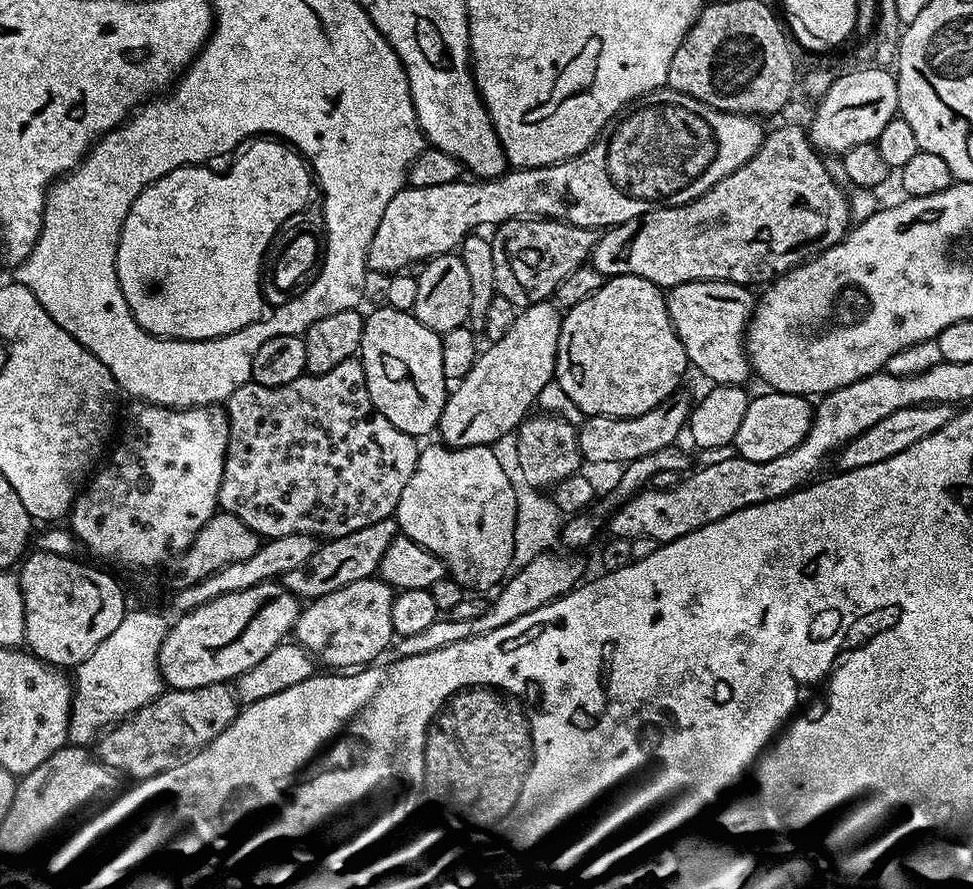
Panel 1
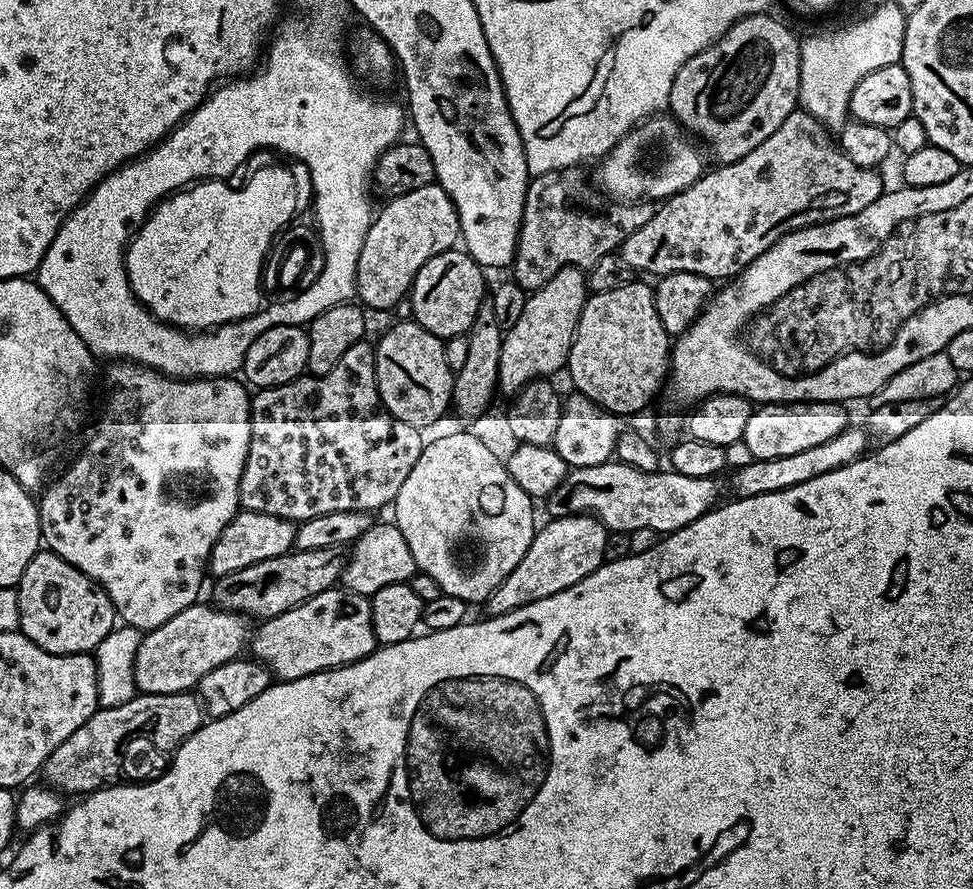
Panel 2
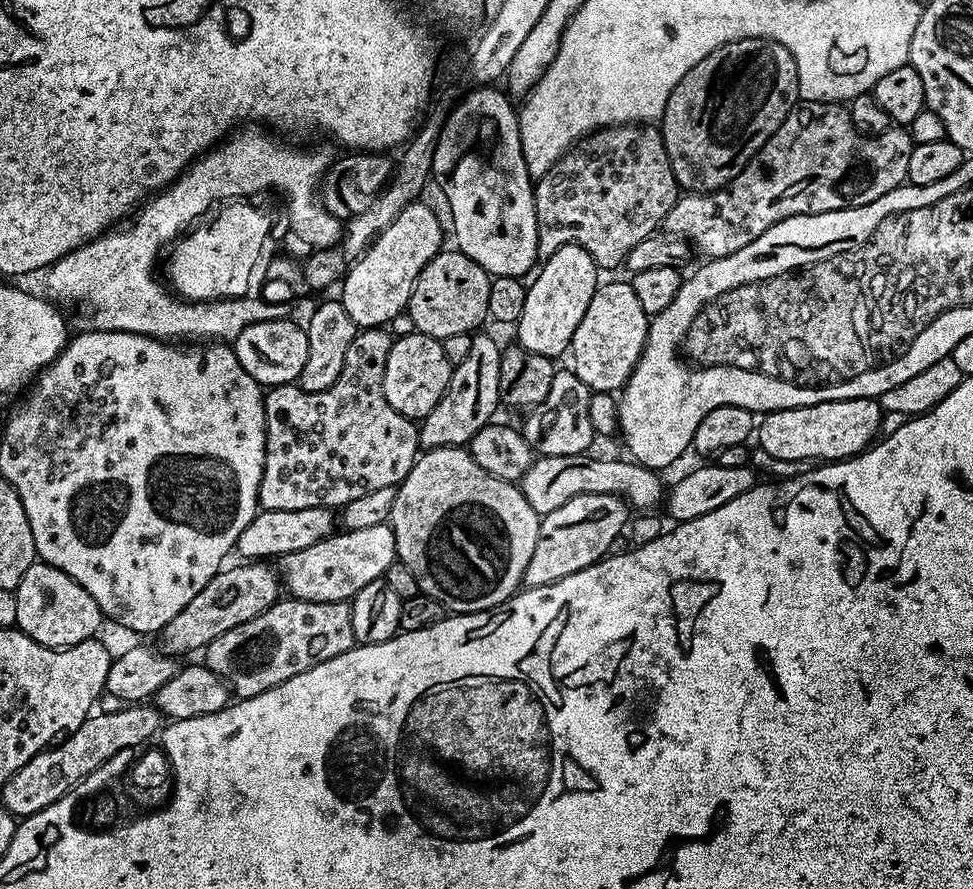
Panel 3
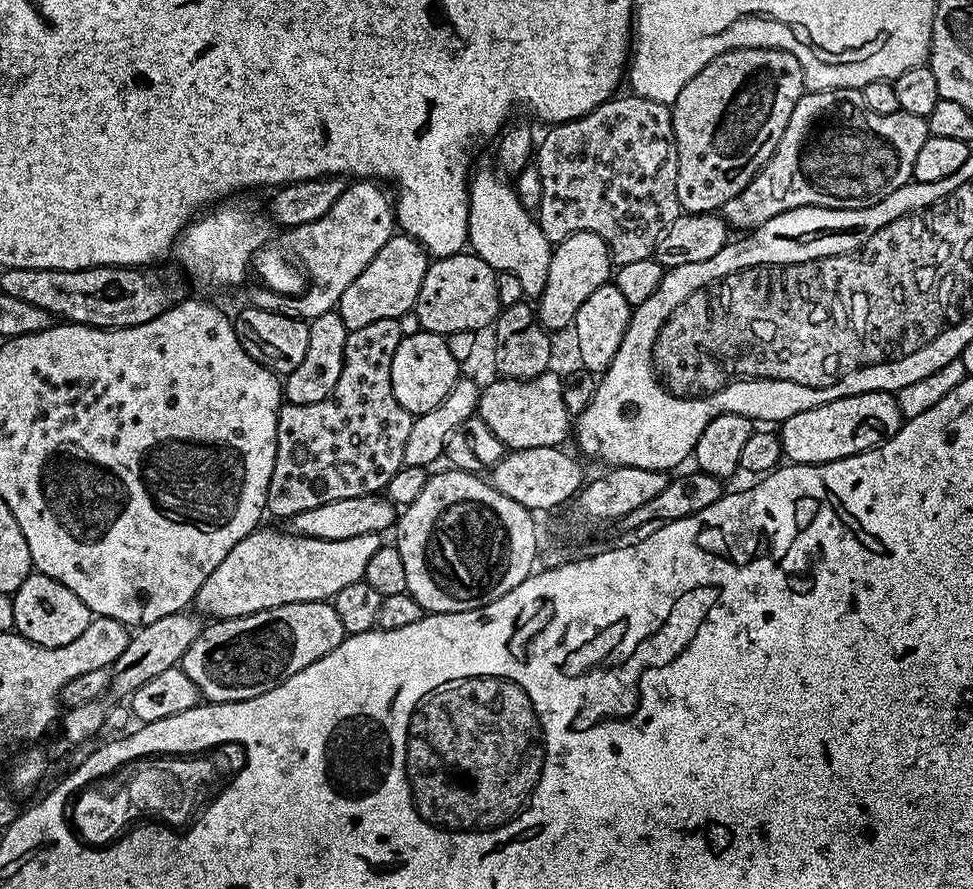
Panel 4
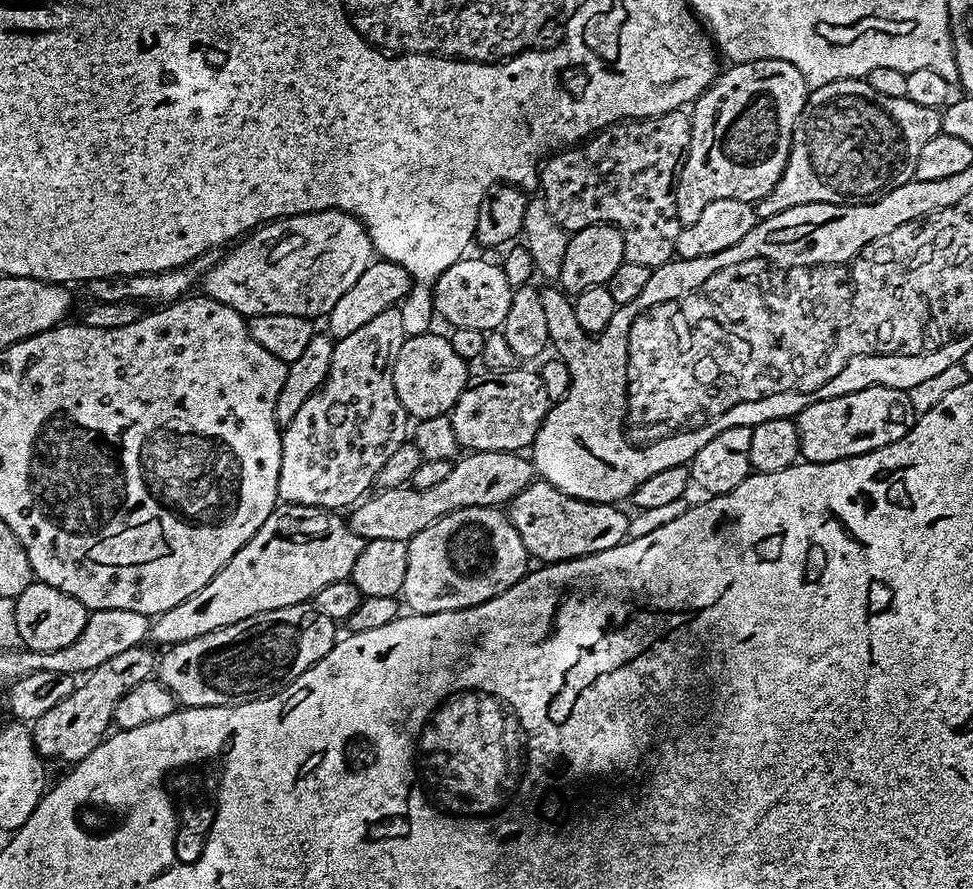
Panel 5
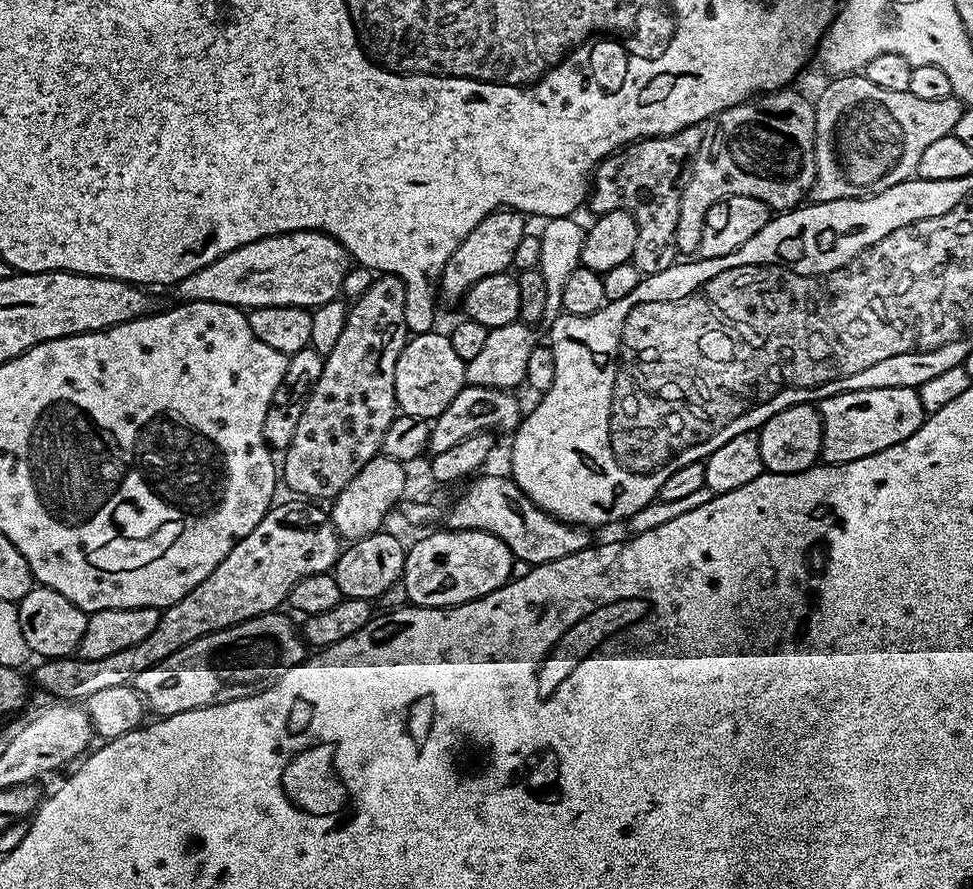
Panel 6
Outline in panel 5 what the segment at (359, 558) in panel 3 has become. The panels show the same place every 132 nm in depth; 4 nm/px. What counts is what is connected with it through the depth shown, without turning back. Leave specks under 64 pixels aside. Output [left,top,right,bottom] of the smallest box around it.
[151,503,366,646]

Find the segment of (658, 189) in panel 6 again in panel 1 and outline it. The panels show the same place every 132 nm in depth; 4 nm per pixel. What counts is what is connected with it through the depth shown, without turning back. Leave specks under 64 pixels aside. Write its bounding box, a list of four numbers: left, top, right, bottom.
[491,218,598,308]

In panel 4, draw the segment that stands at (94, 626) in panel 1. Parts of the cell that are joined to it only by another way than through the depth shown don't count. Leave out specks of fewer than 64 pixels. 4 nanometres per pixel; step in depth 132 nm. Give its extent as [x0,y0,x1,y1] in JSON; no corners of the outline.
[12,571,94,648]

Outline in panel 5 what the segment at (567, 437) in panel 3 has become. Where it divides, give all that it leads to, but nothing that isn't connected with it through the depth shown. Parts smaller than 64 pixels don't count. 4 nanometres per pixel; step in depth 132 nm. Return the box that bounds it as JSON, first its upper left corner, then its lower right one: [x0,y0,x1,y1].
[450,366,550,453]

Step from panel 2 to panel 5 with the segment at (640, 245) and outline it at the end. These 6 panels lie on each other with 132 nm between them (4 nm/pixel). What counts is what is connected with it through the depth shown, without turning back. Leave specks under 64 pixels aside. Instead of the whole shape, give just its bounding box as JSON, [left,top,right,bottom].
[755,78,942,220]

